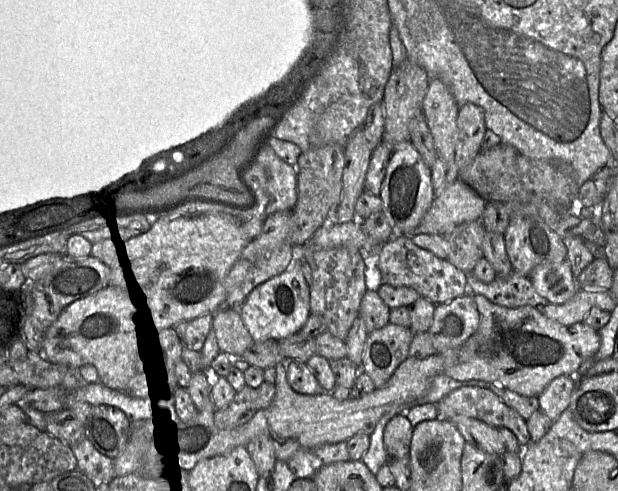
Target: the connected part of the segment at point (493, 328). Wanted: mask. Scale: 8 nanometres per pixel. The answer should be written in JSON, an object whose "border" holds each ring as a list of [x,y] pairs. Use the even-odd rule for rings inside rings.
{"border":[[[474,295],[474,301],[480,315],[480,323],[476,332],[481,336],[482,345],[476,357],[444,371],[446,376],[454,380],[482,380],[503,386],[525,397],[539,396],[558,376],[575,375],[580,365],[588,357],[594,355],[600,347],[599,332],[584,322],[565,326],[547,318],[534,306],[507,308],[491,302],[483,295]]]}

